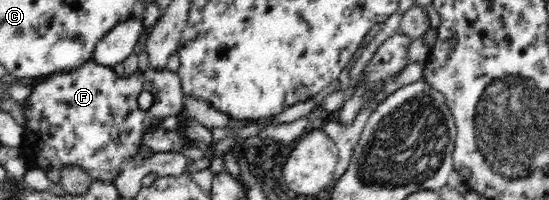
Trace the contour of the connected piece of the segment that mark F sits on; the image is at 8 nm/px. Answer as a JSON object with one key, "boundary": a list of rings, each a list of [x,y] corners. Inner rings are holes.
{"boundary":[[[91,59],[67,73],[46,75],[33,85],[33,94],[23,105],[26,133],[21,149],[29,167],[39,166],[45,170],[49,166],[59,169],[67,164],[76,164],[92,178],[113,181],[115,174],[119,174],[123,160],[127,156],[135,156],[137,148],[143,146],[141,143],[143,132],[147,128],[157,128],[161,124],[159,120],[165,116],[183,117],[184,105],[185,95],[176,72],[169,69],[155,71],[149,68],[143,74],[137,72],[130,77],[119,77],[112,67],[97,64]],[[145,91],[153,95],[152,105],[147,110],[141,109],[137,103],[139,95]]]}

